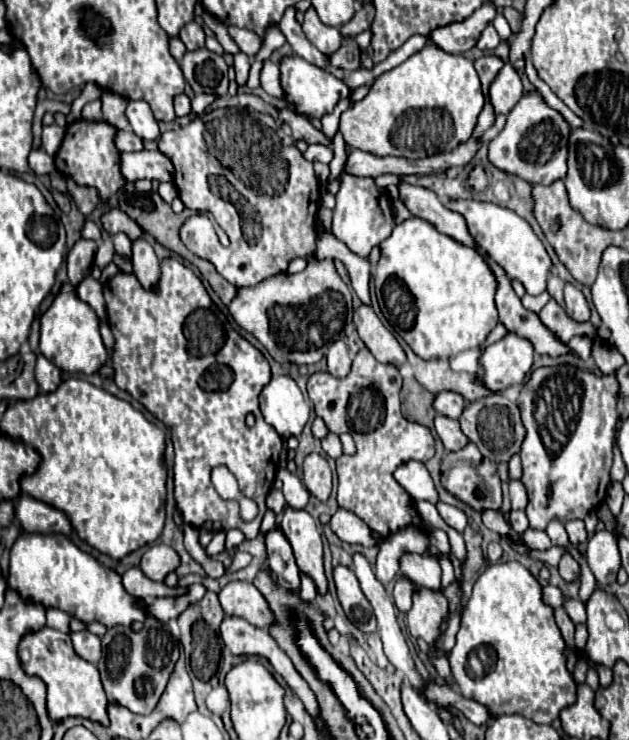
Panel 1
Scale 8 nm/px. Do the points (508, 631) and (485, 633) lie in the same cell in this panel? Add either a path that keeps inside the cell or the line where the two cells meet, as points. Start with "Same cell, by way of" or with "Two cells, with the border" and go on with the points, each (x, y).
Same cell, by way of (496, 631)

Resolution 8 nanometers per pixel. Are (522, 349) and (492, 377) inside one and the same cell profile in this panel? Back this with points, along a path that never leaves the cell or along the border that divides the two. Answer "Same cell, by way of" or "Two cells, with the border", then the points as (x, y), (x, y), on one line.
Same cell, by way of (508, 362)

